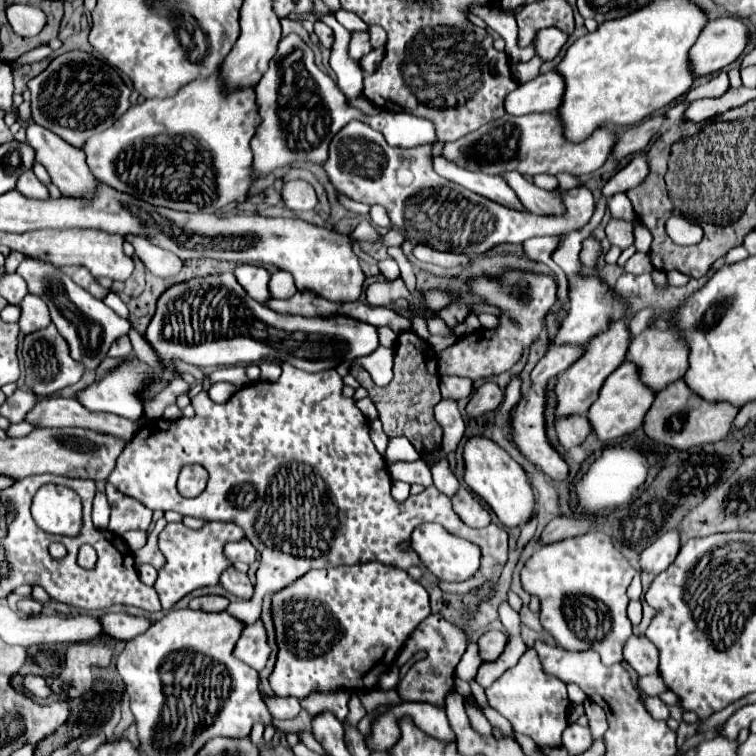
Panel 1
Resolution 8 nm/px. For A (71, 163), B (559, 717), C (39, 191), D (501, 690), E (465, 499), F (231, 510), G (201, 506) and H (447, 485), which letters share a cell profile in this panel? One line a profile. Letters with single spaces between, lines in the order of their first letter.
A
B D
C
E
F G
H

